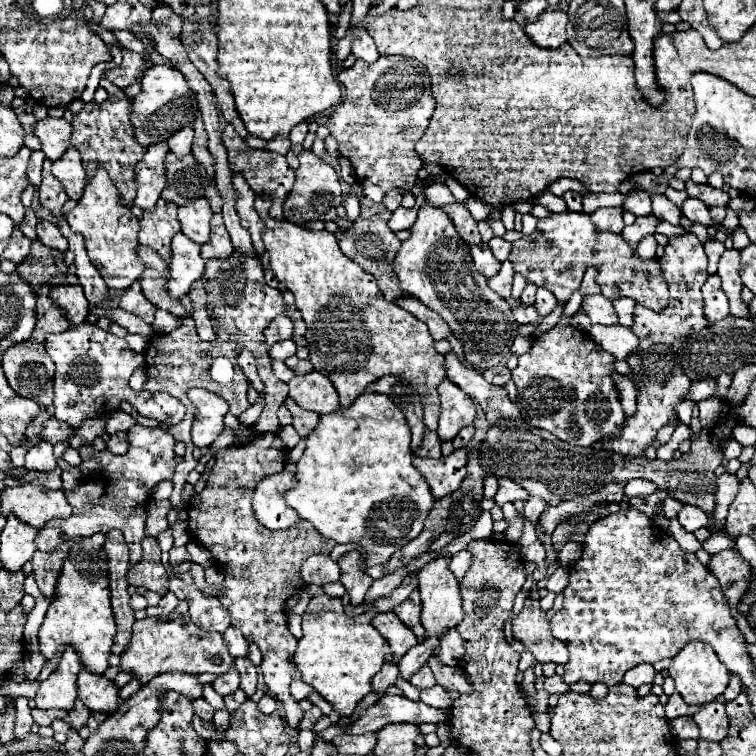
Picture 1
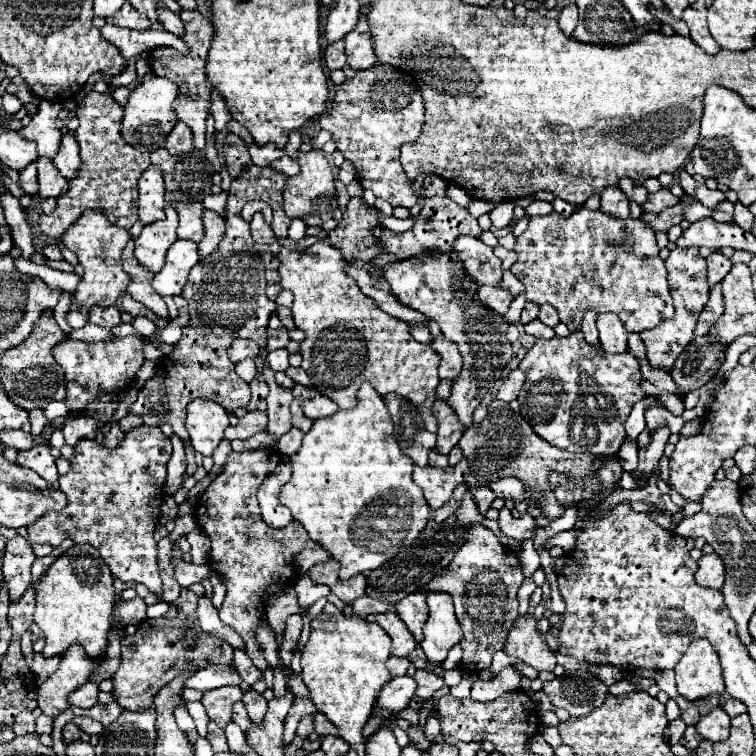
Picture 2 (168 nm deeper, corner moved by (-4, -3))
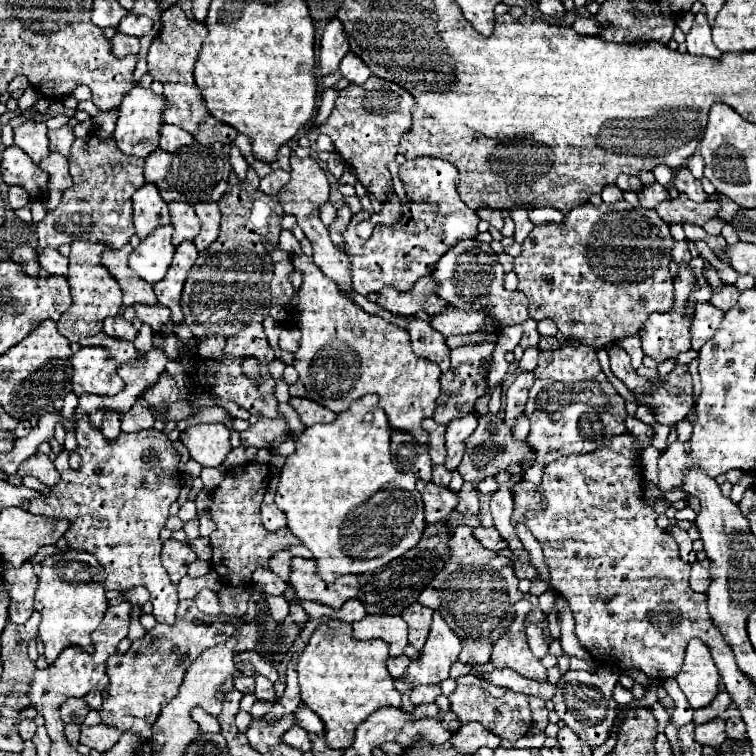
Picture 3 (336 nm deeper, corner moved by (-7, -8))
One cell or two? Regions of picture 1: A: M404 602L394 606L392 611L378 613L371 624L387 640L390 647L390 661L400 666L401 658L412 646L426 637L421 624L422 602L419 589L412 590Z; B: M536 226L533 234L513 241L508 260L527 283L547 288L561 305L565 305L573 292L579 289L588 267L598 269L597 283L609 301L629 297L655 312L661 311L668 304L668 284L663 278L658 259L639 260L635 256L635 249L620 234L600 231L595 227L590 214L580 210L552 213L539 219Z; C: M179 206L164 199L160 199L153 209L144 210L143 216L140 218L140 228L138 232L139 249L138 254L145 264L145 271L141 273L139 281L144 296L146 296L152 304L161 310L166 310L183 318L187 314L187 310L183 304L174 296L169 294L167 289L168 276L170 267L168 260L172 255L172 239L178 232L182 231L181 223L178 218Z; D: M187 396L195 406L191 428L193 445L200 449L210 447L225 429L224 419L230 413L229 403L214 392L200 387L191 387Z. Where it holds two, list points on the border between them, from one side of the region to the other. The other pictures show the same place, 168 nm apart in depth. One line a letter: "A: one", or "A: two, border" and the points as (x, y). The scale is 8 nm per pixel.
A: two, border (392, 610), (406, 625), (418, 640)
B: one
C: two, border (140, 245), (152, 247), (167, 261)
D: one

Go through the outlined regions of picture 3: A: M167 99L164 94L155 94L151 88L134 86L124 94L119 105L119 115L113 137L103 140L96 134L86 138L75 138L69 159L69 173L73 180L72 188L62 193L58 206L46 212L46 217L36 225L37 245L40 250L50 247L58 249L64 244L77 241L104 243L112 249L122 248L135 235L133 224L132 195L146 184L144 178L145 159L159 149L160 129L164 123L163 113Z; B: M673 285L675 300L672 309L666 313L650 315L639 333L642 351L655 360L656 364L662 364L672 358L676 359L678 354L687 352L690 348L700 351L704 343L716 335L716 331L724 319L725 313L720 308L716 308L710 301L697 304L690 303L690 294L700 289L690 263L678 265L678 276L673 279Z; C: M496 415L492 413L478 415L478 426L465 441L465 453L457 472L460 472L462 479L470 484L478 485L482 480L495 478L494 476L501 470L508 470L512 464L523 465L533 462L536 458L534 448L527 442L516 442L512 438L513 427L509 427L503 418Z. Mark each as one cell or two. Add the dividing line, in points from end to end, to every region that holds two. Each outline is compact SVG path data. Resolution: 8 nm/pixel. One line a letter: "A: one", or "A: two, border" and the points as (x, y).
A: two, border (113, 136), (115, 144), (122, 151), (131, 155), (138, 155), (144, 159)
B: two, border (695, 304), (695, 310), (692, 313), (689, 327), (691, 347)
C: one

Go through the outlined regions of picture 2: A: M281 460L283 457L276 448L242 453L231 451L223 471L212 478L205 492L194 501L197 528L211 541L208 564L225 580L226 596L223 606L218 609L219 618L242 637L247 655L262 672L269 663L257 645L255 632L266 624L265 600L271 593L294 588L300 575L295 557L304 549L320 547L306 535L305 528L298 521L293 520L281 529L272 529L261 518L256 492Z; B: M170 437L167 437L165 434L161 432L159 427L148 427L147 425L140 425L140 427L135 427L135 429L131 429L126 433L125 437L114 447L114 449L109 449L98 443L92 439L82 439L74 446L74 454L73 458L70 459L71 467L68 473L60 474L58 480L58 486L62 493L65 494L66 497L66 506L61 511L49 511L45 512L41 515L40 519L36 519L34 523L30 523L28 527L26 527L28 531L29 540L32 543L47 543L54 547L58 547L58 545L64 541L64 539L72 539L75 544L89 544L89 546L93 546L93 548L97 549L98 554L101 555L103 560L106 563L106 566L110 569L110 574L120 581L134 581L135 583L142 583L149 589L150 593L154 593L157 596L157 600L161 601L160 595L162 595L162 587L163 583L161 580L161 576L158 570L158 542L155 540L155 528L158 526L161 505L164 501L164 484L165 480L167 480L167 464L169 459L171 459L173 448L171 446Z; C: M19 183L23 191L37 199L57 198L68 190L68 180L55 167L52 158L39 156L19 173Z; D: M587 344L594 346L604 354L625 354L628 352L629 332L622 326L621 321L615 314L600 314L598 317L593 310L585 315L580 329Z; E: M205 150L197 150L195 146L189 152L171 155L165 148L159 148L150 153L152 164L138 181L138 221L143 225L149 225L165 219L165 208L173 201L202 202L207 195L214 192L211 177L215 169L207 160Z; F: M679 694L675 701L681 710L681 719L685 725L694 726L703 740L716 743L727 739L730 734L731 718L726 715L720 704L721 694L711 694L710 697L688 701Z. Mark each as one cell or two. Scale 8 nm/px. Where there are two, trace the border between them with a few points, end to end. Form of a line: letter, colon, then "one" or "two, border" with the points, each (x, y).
A: one
B: one
C: two, border (36, 162), (37, 180), (37, 197)
D: two, border (597, 317), (595, 319), (595, 326), (598, 332), (600, 348)
E: two, border (152, 165), (155, 165), (161, 172), (164, 185), (163, 198), (168, 203)
F: two, border (720, 705), (711, 708), (694, 726)

